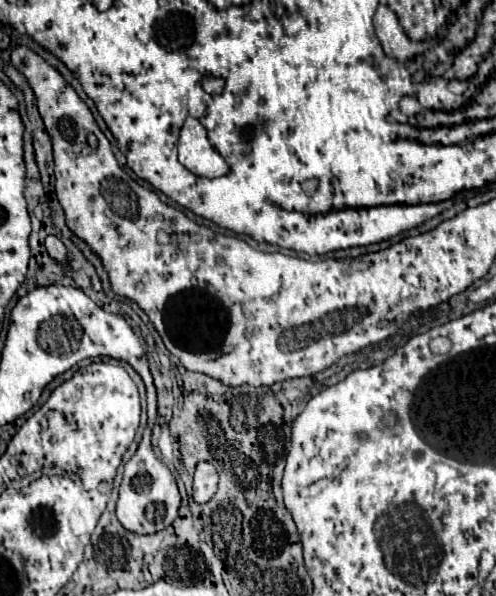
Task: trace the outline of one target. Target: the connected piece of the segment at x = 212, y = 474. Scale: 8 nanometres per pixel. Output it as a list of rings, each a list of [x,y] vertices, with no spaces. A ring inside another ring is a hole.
[[[199,462],[193,476],[193,500],[199,504],[205,504],[213,498],[217,490],[219,474],[211,462]]]

